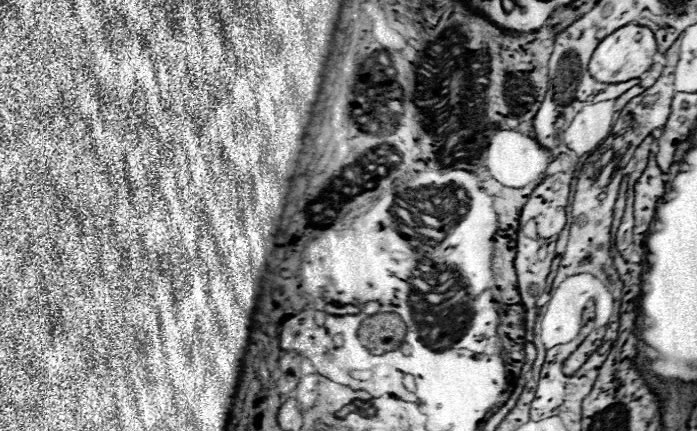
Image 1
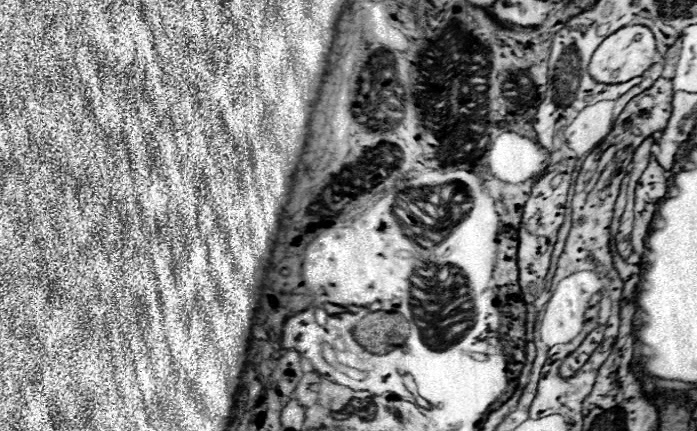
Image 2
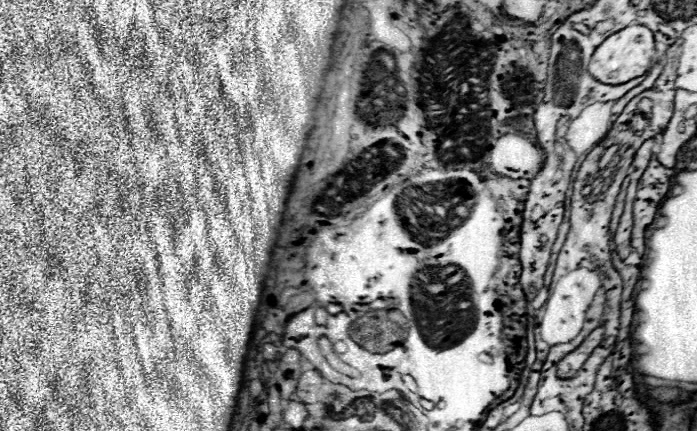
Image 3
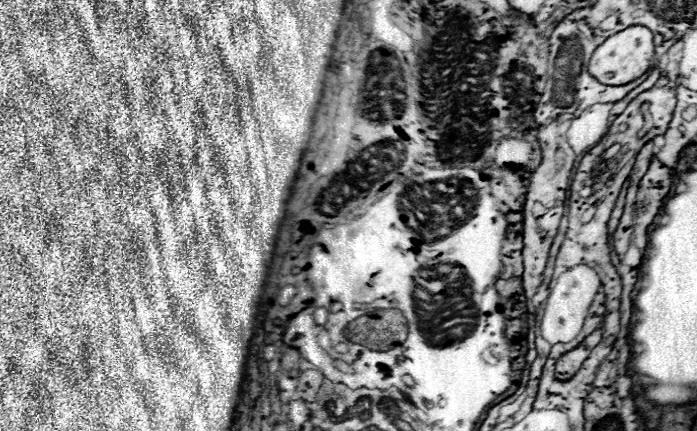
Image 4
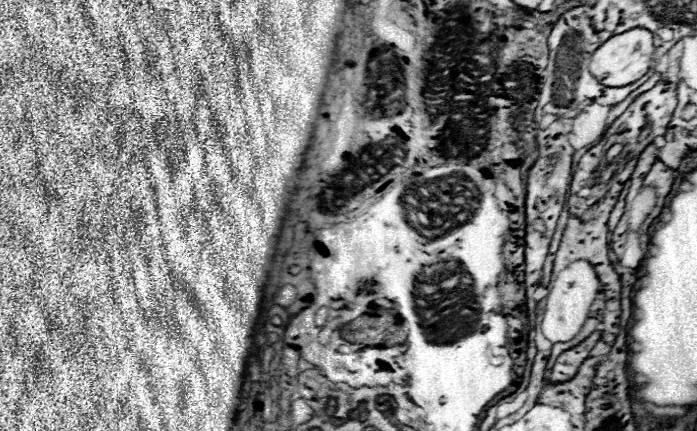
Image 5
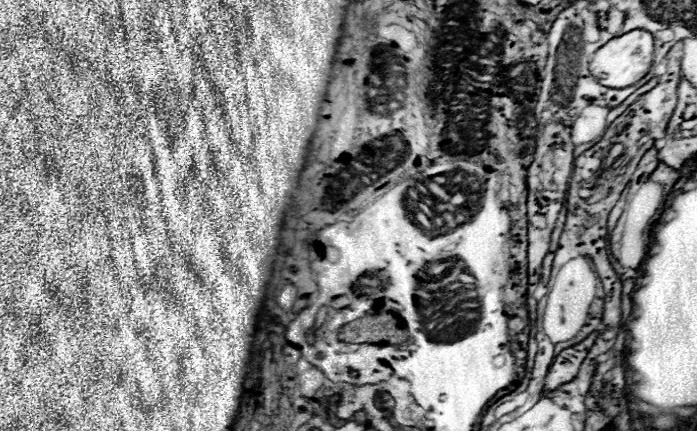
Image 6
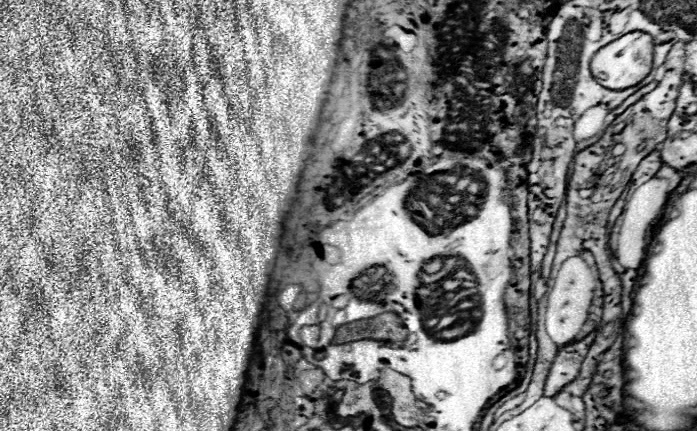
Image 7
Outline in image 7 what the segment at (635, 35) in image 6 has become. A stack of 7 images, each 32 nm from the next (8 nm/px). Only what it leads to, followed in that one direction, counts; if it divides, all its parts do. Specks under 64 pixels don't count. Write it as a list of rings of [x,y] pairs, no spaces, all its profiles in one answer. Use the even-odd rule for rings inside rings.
[[[640,30],[628,32],[616,40],[608,42],[608,46],[602,46],[594,54],[594,58],[590,62],[592,76],[598,78],[596,80],[598,84],[612,88],[612,90],[630,88],[630,86],[638,84],[640,80],[644,80],[648,76],[648,72],[652,70],[652,52],[654,52],[654,44],[652,44],[652,36],[648,32],[640,32]]]

